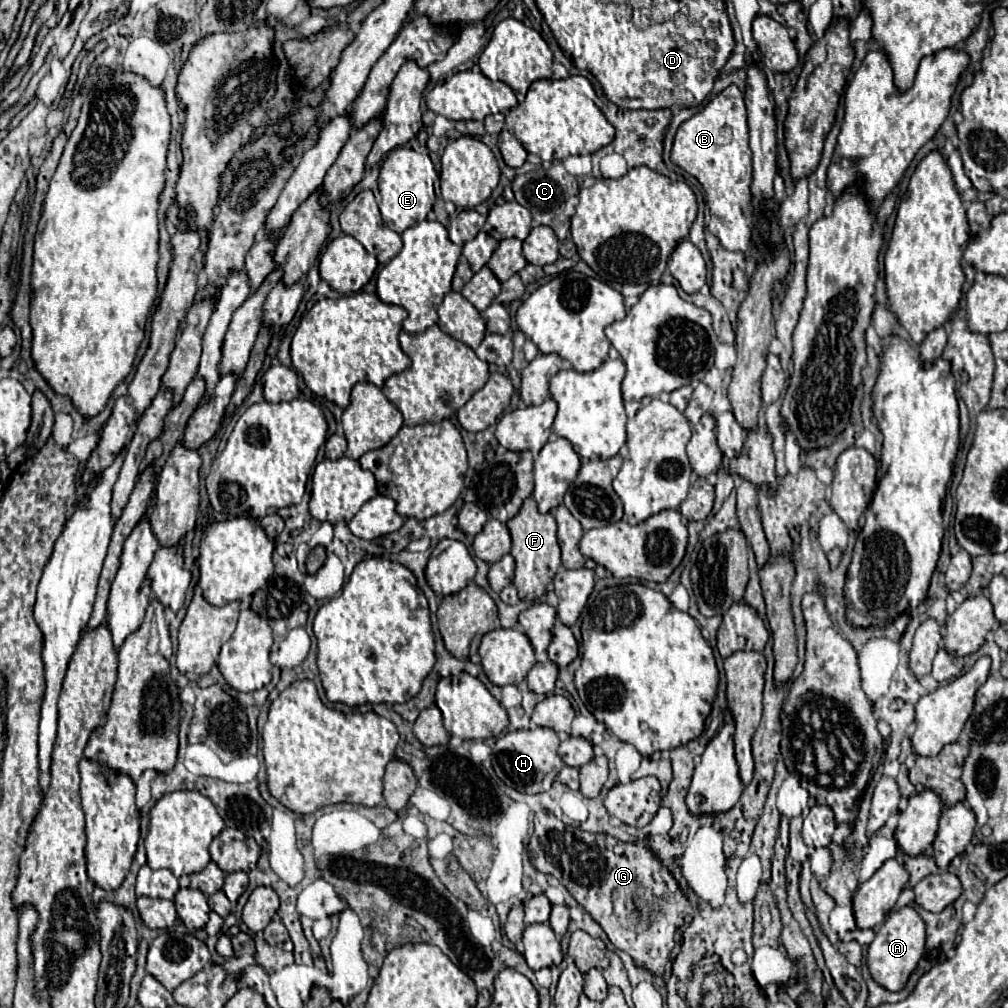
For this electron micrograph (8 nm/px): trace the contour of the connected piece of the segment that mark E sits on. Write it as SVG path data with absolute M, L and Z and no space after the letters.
M405 147L393 149L385 157L381 165L381 173L379 173L379 193L383 197L381 215L383 215L385 224L395 229L397 233L403 233L405 229L423 221L435 201L435 191L433 191L435 179L437 179L437 171L429 155L423 155L413 149L405 149Z

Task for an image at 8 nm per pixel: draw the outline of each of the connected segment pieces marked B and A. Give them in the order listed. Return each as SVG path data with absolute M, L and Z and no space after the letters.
M735 85L723 89L713 101L709 101L699 113L695 113L679 127L671 151L671 161L691 173L703 185L711 211L709 231L727 251L745 253L751 247L755 227L755 215L751 205L753 167L747 111L743 103L743 93Z
M901 907L897 911L891 911L881 923L875 939L869 945L867 951L867 967L871 971L871 977L889 991L901 991L917 967L921 955L925 949L925 923L919 917L919 913L913 907Z

